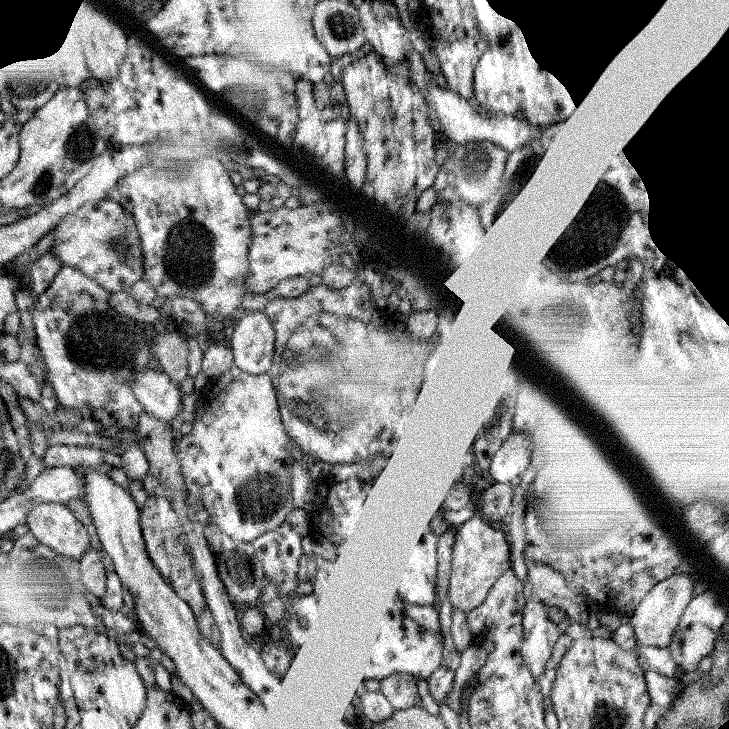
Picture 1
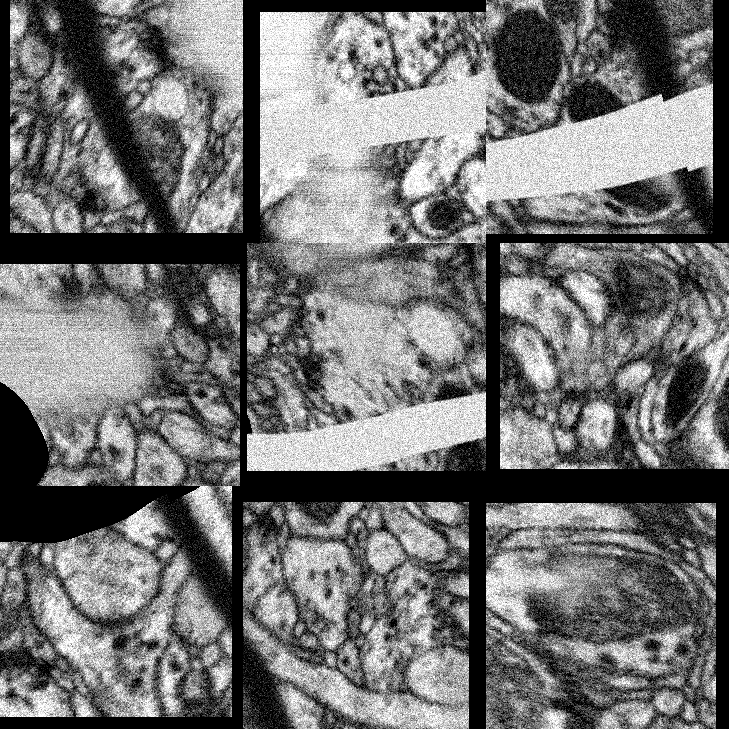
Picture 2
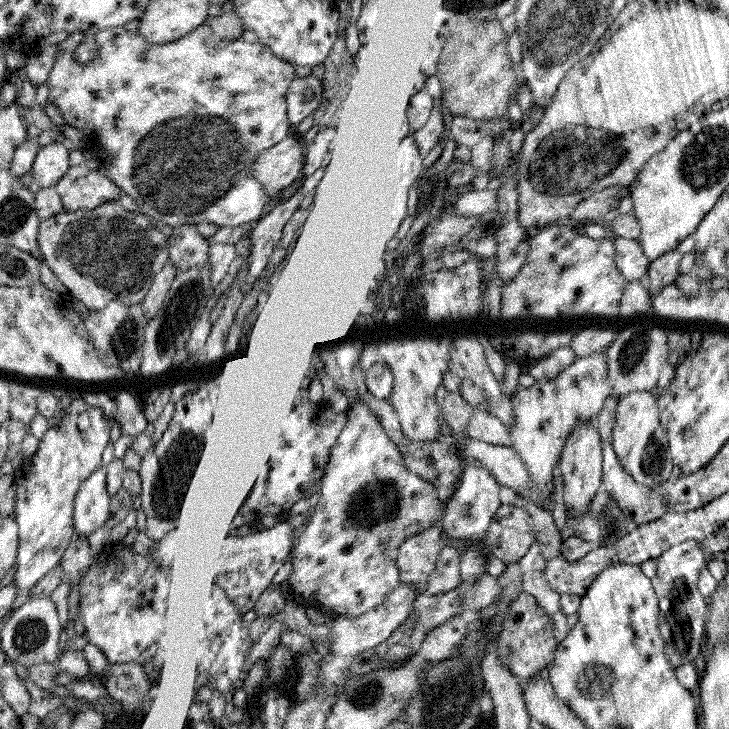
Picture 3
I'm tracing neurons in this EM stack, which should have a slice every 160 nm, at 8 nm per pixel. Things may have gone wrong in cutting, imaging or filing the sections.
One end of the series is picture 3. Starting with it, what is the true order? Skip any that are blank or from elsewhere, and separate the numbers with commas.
3, 1, 2

